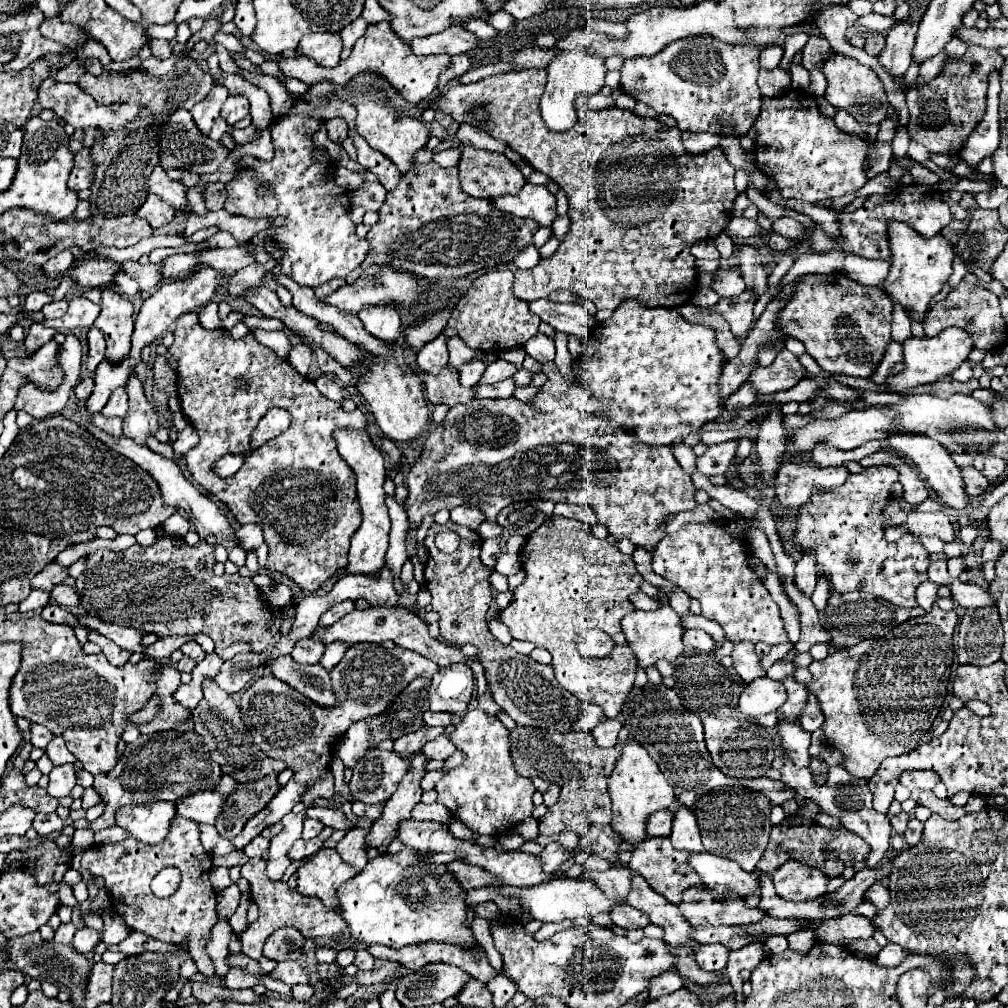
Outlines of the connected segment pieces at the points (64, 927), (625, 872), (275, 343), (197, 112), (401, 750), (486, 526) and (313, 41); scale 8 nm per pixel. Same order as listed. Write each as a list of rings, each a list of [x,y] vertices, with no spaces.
[[[68,922],[68,924],[60,924],[60,928],[58,928],[56,934],[54,934],[54,942],[58,942],[58,944],[70,944],[74,932],[76,932],[76,928],[74,928],[72,922]]]
[[[626,864],[612,866],[606,872],[586,872],[590,880],[598,884],[598,888],[606,894],[612,896],[612,900],[626,900],[628,892],[632,890],[632,870]]]
[[[254,328],[254,334],[256,334],[256,340],[264,346],[268,346],[270,350],[276,352],[278,358],[286,360],[292,344],[290,344],[290,338],[286,336],[286,332],[282,330],[276,330],[276,332],[268,332],[268,330],[262,330],[262,328]]]
[[[214,84],[214,88],[208,92],[208,96],[190,110],[192,118],[194,118],[194,122],[196,122],[196,126],[200,128],[202,134],[210,132],[214,120],[220,116],[220,108],[222,108],[226,98],[228,98],[226,86]]]
[[[430,728],[430,730],[420,730],[420,732],[414,732],[414,734],[408,734],[408,736],[400,736],[400,740],[394,742],[394,750],[398,754],[410,754],[410,752],[416,752],[420,746],[424,746],[428,740],[436,738],[438,734],[442,734],[444,728]]]
[[[482,522],[478,528],[478,534],[482,540],[486,538],[498,538],[502,534],[502,528],[498,524],[490,524],[490,522]]]
[[[314,32],[302,38],[298,52],[316,60],[316,64],[320,66],[334,68],[340,62],[340,50],[342,50],[342,42],[338,34]]]

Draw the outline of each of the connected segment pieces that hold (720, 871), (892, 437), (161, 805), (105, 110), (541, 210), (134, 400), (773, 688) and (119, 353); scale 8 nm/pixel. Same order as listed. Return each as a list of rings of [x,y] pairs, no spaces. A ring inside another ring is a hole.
[[[698,852],[688,856],[688,864],[700,874],[702,882],[716,892],[716,900],[726,898],[730,892],[736,892],[738,896],[746,898],[750,896],[758,886],[758,874],[756,872],[744,872],[736,862],[716,856],[712,852]]]
[[[890,432],[884,438],[884,444],[898,452],[900,456],[904,456],[904,460],[914,462],[914,468],[918,470],[918,476],[940,496],[942,502],[946,502],[952,508],[964,508],[968,502],[968,496],[964,492],[964,480],[960,474],[960,468],[952,462],[950,454],[946,448],[942,448],[940,444],[936,444],[936,440],[928,438],[928,436],[920,436],[914,432]]]
[[[152,802],[142,806],[122,806],[116,812],[116,824],[126,828],[132,838],[146,844],[160,844],[170,832],[176,816],[176,802]]]
[[[46,78],[40,88],[38,88],[38,102],[42,104],[42,108],[50,108],[58,114],[58,118],[64,118],[68,124],[72,124],[74,128],[100,128],[102,132],[118,132],[122,128],[126,128],[130,122],[134,122],[138,118],[138,114],[142,112],[140,104],[110,104],[110,106],[100,106],[92,100],[92,96],[88,96],[84,90],[80,90],[78,84],[58,84],[54,82],[54,78]]]
[[[524,184],[516,196],[496,196],[492,200],[502,212],[510,212],[520,218],[530,218],[540,226],[552,226],[556,220],[556,198],[548,192],[546,186]]]
[[[136,370],[128,374],[124,388],[128,392],[128,404],[130,404],[128,414],[124,416],[124,436],[136,440],[136,444],[146,444],[146,440],[156,434],[160,424],[158,416],[154,414],[152,406],[144,396],[144,388]]]
[[[768,676],[754,680],[748,684],[738,700],[738,708],[744,716],[760,716],[768,712],[776,712],[786,700],[784,684],[778,680],[772,680]]]
[[[104,290],[100,302],[100,316],[94,326],[102,330],[106,338],[106,354],[104,360],[124,360],[130,352],[130,336],[132,336],[132,304],[124,300],[120,294]]]

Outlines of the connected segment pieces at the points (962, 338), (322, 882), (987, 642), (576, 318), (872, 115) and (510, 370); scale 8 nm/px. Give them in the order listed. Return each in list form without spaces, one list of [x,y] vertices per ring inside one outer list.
[[[954,326],[940,332],[934,338],[914,338],[912,336],[908,340],[904,340],[904,344],[902,344],[902,348],[904,348],[904,370],[888,376],[884,386],[890,392],[904,392],[904,390],[910,390],[914,386],[930,384],[942,376],[948,376],[954,368],[958,368],[968,358],[968,352],[972,350],[972,346],[974,344],[972,344],[970,336],[962,328],[954,328]]]
[[[322,848],[318,854],[304,858],[302,866],[296,870],[298,892],[318,896],[328,908],[336,906],[336,888],[352,876],[356,876],[356,870],[342,862],[334,848]]]
[[[978,608],[964,612],[956,634],[956,656],[960,664],[994,664],[1000,660],[1002,644],[1004,632],[996,608]]]
[[[536,300],[530,302],[530,310],[540,316],[540,320],[548,322],[554,330],[586,336],[591,327],[596,324],[593,315],[586,314],[586,310],[577,303],[557,303],[550,300]]]
[[[834,56],[824,64],[824,74],[826,74],[826,80],[828,80],[828,88],[826,88],[824,98],[832,106],[848,110],[862,124],[880,124],[884,120],[884,116],[890,108],[890,102],[886,98],[882,80],[876,76],[876,72],[872,68],[862,66],[854,58]]]
[[[492,360],[486,368],[486,372],[480,378],[480,384],[494,384],[500,380],[506,380],[514,374],[514,366],[506,360]]]

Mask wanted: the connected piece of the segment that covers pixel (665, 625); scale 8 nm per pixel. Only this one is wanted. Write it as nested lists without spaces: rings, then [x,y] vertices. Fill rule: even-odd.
[[[664,604],[660,610],[656,612],[642,612],[642,610],[634,610],[632,614],[624,616],[622,620],[622,630],[628,642],[628,648],[634,652],[636,662],[642,670],[656,666],[656,662],[660,660],[668,660],[674,662],[682,650],[682,626],[680,626],[680,614],[676,614],[668,604]]]

